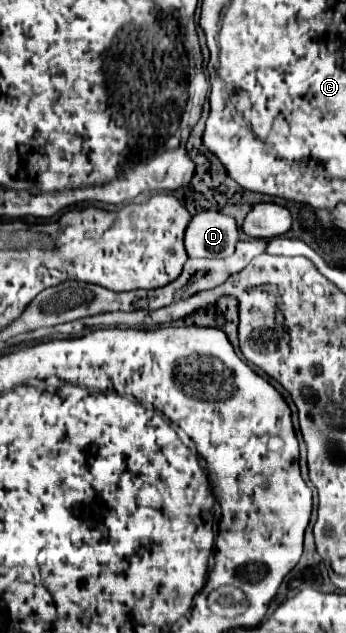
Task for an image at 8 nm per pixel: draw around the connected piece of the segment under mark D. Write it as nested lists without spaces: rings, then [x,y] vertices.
[[[220,212],[192,216],[186,230],[186,252],[190,258],[228,258],[238,242],[236,220]]]

